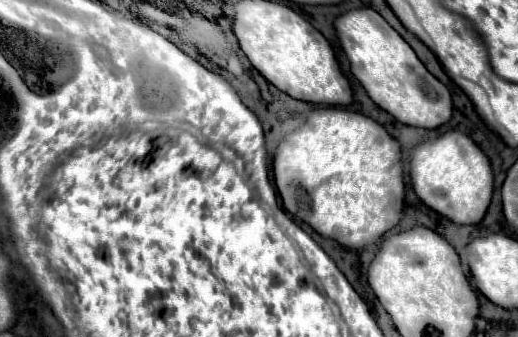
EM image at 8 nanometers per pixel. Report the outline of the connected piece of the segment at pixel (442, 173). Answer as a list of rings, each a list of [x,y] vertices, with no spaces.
[[[448,131],[432,141],[420,143],[412,153],[410,179],[416,195],[430,209],[456,225],[478,225],[484,219],[494,193],[494,173],[488,157],[460,131]]]

